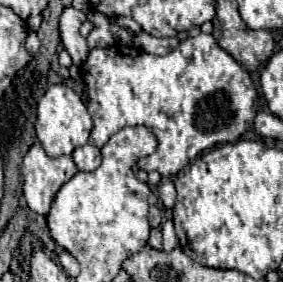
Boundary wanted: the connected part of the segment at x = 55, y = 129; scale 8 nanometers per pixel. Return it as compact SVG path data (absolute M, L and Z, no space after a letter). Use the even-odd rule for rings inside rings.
M64 83L48 87L44 97L40 99L36 107L36 135L44 147L44 151L50 157L60 157L60 155L70 155L76 147L82 147L88 143L90 129L92 129L92 119L82 103L82 99Z

